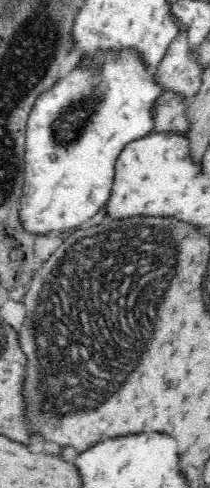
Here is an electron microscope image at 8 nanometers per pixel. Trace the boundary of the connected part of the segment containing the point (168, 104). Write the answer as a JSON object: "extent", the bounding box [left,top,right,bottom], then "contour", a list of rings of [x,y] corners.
{"extent":[155,92,191,132],"contour":[[[165,92],[155,104],[155,132],[189,132],[191,128],[191,98],[175,92]]]}

